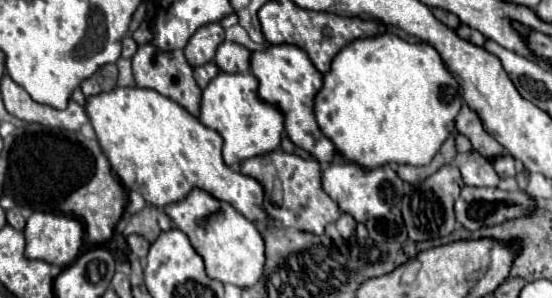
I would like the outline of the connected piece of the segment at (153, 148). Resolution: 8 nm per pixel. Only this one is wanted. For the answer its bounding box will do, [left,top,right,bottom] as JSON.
[85,87,269,221]

